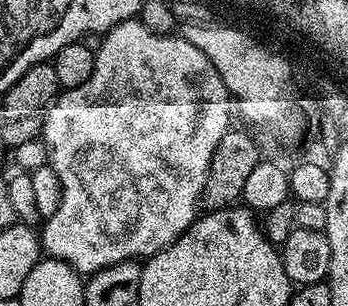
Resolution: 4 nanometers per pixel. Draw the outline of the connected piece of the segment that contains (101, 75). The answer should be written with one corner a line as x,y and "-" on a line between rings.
138,17
128,18
119,22
102,35
103,43
95,50
95,67
93,76
72,90
63,90
55,101
47,107
42,115
43,132
41,139
50,150
49,164
57,172
57,180
61,180
61,204
53,216
42,223
41,246
50,257
61,260
73,267
81,276
90,276
98,270
109,268
111,265
146,260
158,250
163,250
181,237
196,220
201,210
201,199
205,180
209,176
209,164
213,160
213,152
217,144
221,144
221,136
232,125
233,99
228,94
217,68
200,48
189,44
187,39
175,32
160,32
150,30

